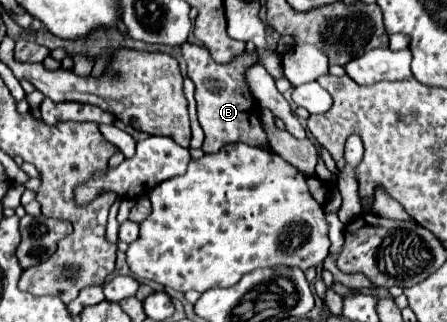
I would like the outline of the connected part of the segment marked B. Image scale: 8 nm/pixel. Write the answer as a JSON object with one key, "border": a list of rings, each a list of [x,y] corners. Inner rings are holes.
{"border":[[[184,44],[182,46],[184,60],[188,64],[188,78],[196,86],[196,108],[198,108],[198,122],[206,134],[206,140],[202,144],[204,154],[218,152],[226,144],[244,142],[248,146],[266,146],[268,138],[260,122],[260,102],[252,96],[250,86],[246,82],[246,70],[254,64],[258,64],[258,48],[252,52],[244,50],[236,58],[232,58],[226,64],[212,62],[212,56],[208,50],[196,44]]]}

